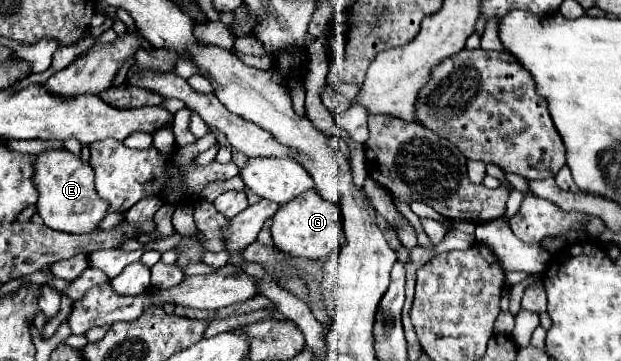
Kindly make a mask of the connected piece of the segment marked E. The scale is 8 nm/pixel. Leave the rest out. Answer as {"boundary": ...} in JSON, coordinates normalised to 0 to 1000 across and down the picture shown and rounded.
{"boundary":[[[85,410],[60,427],[53,454],[53,504],[63,526],[60,554],[60,587],[69,604],[72,626],[95,637],[95,643],[114,643],[114,648],[140,648],[153,637],[153,626],[166,609],[172,560],[166,560],[156,543],[153,504],[150,504],[150,471],[140,449],[130,443],[127,427],[118,427],[105,410]]]}

